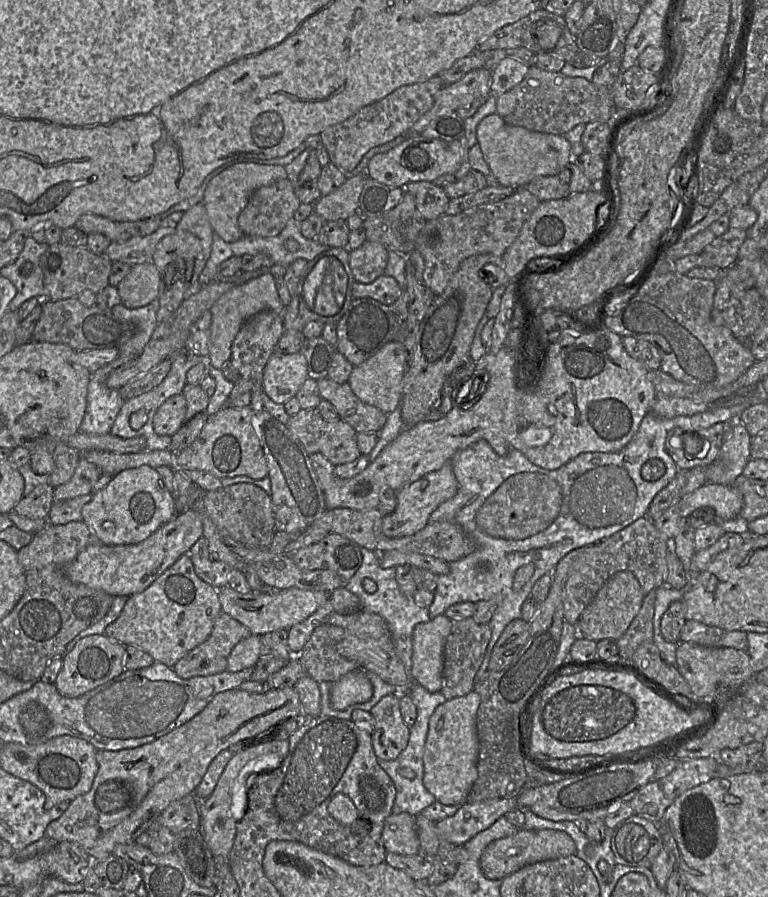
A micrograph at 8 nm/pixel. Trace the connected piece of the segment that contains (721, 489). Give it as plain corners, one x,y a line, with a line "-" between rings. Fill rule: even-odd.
706,483
679,500
680,514
687,519
702,507
714,509
718,520
731,520
739,516
743,506
742,494
733,485

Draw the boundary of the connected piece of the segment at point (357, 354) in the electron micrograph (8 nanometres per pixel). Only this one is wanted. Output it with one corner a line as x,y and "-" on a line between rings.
402,289
397,300
390,305
372,298
353,298
348,310
336,323
338,337
336,351
344,355
353,366
358,366
386,343
390,341
404,343
408,335
409,301
407,289

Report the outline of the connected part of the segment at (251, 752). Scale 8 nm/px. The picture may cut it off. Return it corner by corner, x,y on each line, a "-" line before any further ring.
274,740
254,745
234,754
219,778
213,793
206,799
199,800
200,825
198,830
214,858
225,857
228,860
236,836
237,822
244,817
247,811
247,792
255,776
278,768
288,751
288,740

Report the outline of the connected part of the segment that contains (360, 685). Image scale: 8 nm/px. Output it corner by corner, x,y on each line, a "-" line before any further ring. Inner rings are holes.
357,669
333,683
330,701
334,709
344,710
353,704
367,702
372,696
373,686
366,671

